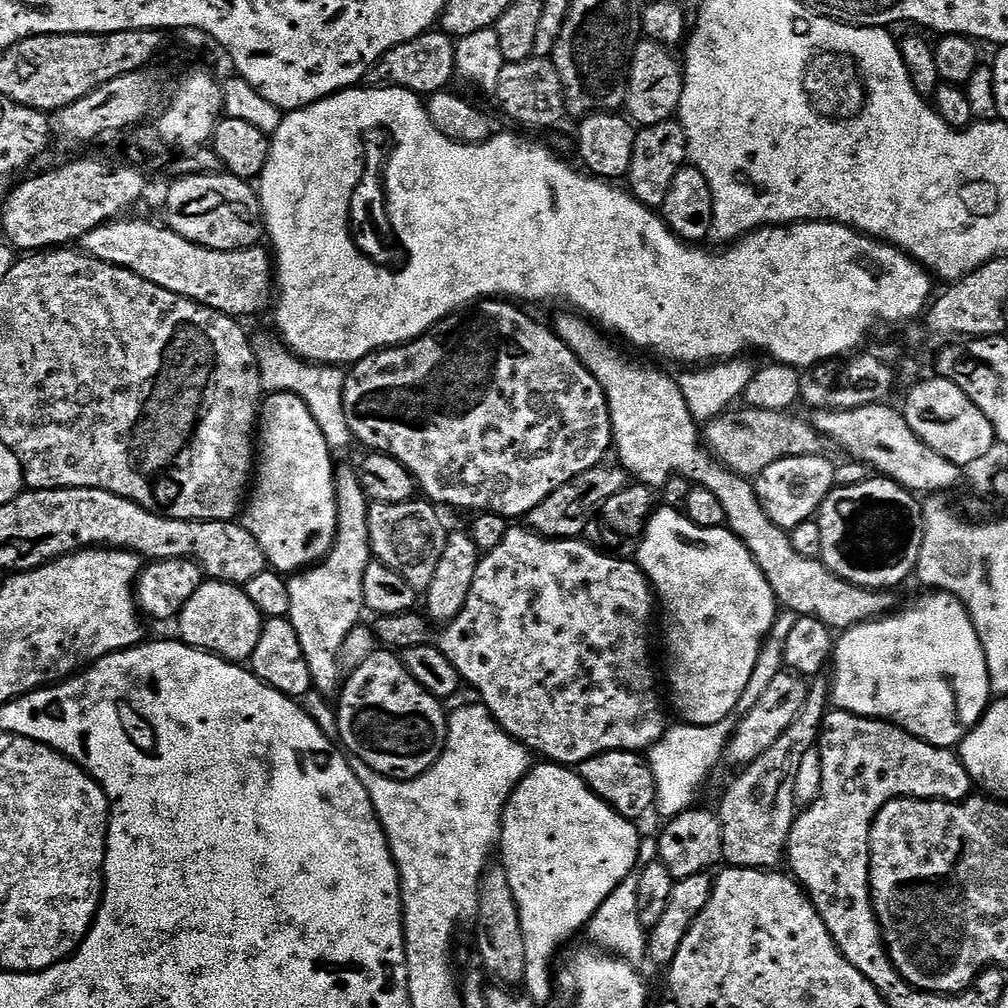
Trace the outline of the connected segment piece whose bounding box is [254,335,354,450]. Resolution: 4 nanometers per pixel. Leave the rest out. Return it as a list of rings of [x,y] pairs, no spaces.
[[[275,335],[255,337],[254,351],[256,365],[260,371],[260,387],[265,393],[289,392],[306,402],[314,422],[318,422],[318,430],[326,438],[329,448],[339,450],[348,443],[353,443],[354,437],[348,429],[344,413],[344,377],[345,373],[336,366],[309,364],[293,356],[286,345]]]

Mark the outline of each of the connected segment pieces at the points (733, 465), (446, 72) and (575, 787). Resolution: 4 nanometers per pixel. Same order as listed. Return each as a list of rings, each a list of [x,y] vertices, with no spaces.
[[[741,407],[741,412],[729,410],[707,421],[702,428],[702,440],[709,452],[731,472],[745,478],[755,478],[782,458],[823,456],[830,442],[807,420],[799,420],[791,411],[775,412]]]
[[[439,30],[423,32],[418,38],[410,42],[402,42],[394,46],[389,52],[368,71],[366,80],[372,86],[387,86],[410,90],[421,98],[433,96],[436,92],[443,92],[457,75],[456,45],[453,37]]]
[[[551,762],[537,763],[522,778],[522,782],[514,790],[508,804],[504,807],[504,817],[500,823],[500,839],[498,841],[498,856],[501,856],[502,866],[506,870],[506,878],[510,878],[510,890],[514,890],[514,902],[518,902],[518,918],[522,918],[522,942],[526,942],[526,974],[524,975],[523,991],[538,1006],[544,1006],[552,1000],[552,988],[554,992],[554,968],[552,972],[552,959],[556,956],[556,948],[560,948],[571,936],[576,936],[587,929],[588,924],[594,918],[598,906],[614,894],[614,890],[631,872],[637,871],[636,859],[640,856],[640,832],[633,821],[625,816],[619,816],[605,800],[601,800],[586,786],[586,782],[580,777],[579,771],[562,764]]]

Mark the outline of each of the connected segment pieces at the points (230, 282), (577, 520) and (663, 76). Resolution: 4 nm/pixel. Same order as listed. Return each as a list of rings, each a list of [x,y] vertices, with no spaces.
[[[117,218],[90,230],[78,244],[87,255],[130,270],[154,286],[162,286],[179,296],[197,300],[208,308],[233,318],[260,312],[274,300],[274,260],[264,246],[227,252],[210,250],[179,236],[177,232],[151,224],[148,220]]]
[[[597,466],[570,478],[558,490],[554,490],[534,510],[530,510],[526,517],[526,524],[531,531],[537,532],[539,536],[545,536],[547,540],[575,540],[583,537],[588,531],[589,524],[592,523],[592,517],[600,511],[600,508],[614,494],[618,494],[627,488],[630,483],[630,477],[623,468],[613,466],[613,468],[604,468]]]
[[[647,38],[641,39],[632,51],[632,62],[628,66],[628,93],[624,99],[623,111],[633,125],[657,124],[673,119],[680,111],[680,99],[684,89],[684,69],[679,59],[675,60],[673,49],[663,48]]]

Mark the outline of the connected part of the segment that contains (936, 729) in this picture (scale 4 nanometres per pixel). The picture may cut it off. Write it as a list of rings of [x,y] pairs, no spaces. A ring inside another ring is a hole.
[[[939,590],[924,595],[928,596],[922,597],[913,608],[881,616],[879,620],[867,620],[849,628],[835,641],[830,661],[830,700],[839,711],[886,720],[930,746],[955,749],[980,721],[993,695],[986,654],[972,619],[957,596]]]

